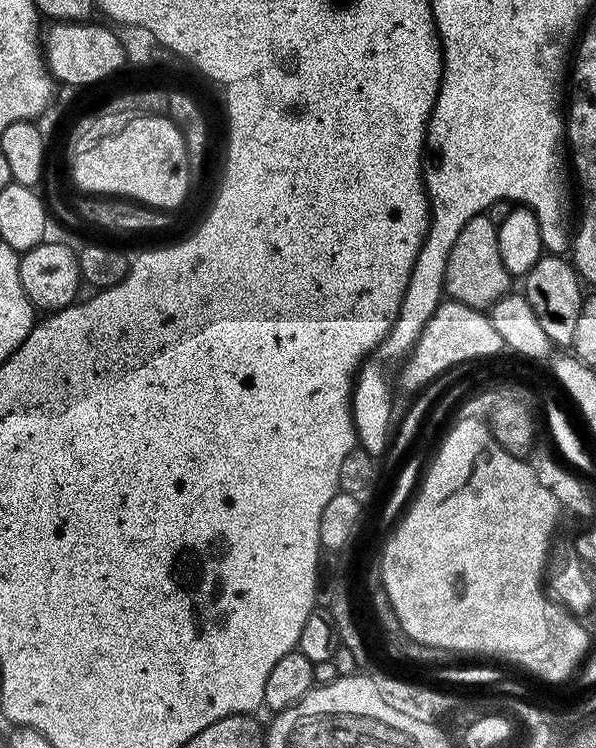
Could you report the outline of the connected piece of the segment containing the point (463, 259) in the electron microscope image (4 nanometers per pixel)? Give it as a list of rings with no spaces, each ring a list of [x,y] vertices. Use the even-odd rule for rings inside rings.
[[[481,214],[470,218],[470,222],[462,226],[462,234],[458,234],[454,250],[450,250],[444,275],[444,290],[451,299],[481,310],[491,309],[493,304],[510,292],[510,277],[506,266],[502,266],[502,254],[498,254],[498,224],[490,217],[491,215]]]

